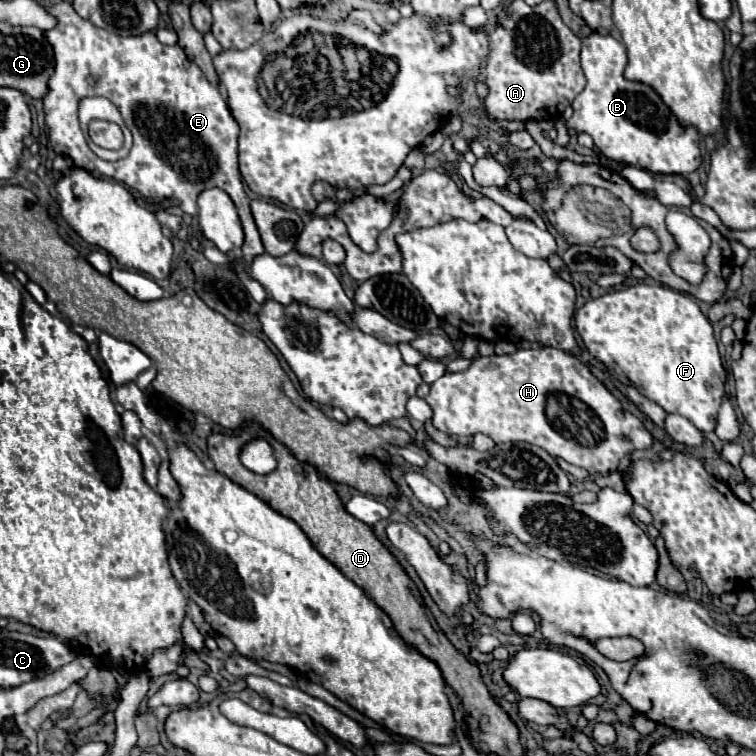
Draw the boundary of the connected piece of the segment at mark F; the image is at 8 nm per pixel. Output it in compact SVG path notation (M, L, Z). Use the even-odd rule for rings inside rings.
M639 281L621 291L611 291L597 299L589 299L583 307L577 309L575 327L577 335L585 343L585 349L605 365L607 373L617 383L635 387L641 395L661 405L667 413L687 417L703 433L715 429L717 413L725 395L727 373L721 365L713 327L703 315L695 297L679 293L667 285Z

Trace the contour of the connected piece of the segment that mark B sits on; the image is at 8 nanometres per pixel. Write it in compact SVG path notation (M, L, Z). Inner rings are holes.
M593 33L583 39L581 69L587 85L573 101L573 117L567 119L567 127L577 129L579 133L589 133L595 147L613 161L661 175L693 173L701 165L697 129L683 129L649 85L625 81L625 65L625 45L615 37Z

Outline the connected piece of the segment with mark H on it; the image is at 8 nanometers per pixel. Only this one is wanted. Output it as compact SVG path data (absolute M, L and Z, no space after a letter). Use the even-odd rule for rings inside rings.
M555 347L519 349L511 355L477 357L467 371L445 373L437 379L425 401L433 409L433 425L447 435L483 433L495 443L527 441L545 449L551 457L561 457L571 465L587 469L589 475L615 471L619 459L635 449L651 449L655 441L641 419L625 411L611 391L597 377L593 377L577 357Z

